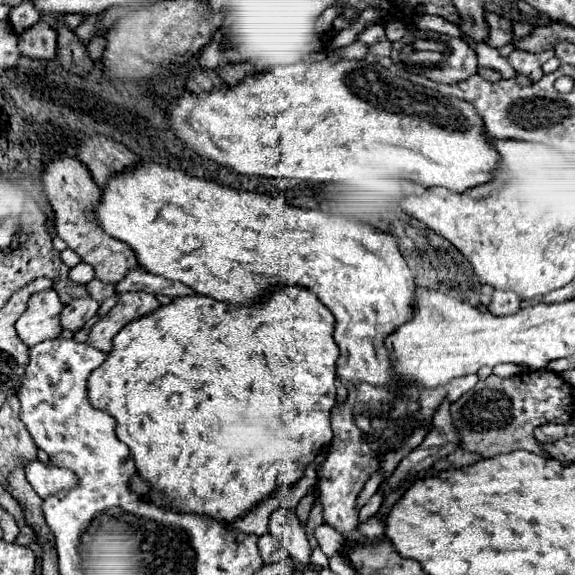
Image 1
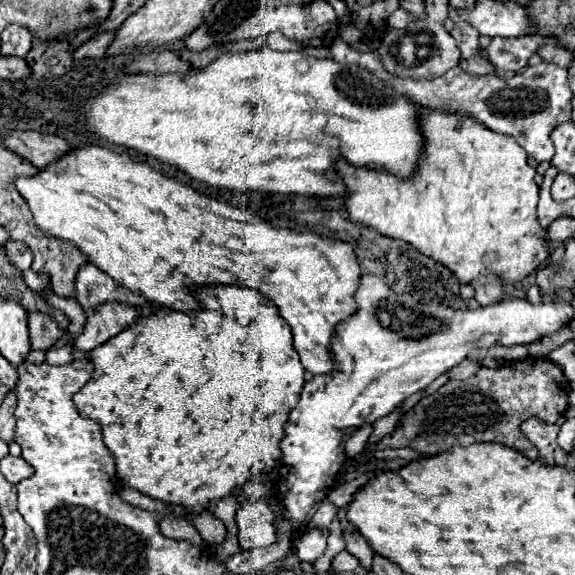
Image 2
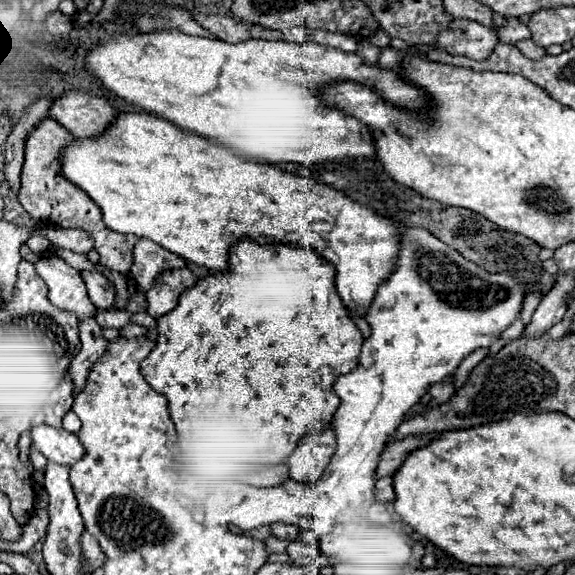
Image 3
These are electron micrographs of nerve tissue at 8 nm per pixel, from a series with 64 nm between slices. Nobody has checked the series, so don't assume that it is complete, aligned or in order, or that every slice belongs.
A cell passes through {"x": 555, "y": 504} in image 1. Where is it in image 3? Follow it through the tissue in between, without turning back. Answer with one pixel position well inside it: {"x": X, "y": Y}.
{"x": 529, "y": 492}

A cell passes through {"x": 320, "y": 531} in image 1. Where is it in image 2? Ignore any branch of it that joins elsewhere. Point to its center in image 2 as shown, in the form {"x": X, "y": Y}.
{"x": 310, "y": 544}

